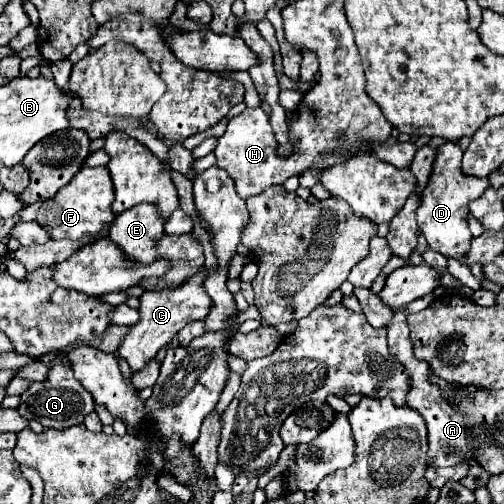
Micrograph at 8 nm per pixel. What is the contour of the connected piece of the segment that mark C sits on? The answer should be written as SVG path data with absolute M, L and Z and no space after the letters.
M204 272L192 276L192 280L188 284L182 284L176 290L162 290L162 292L144 292L140 296L140 320L132 326L128 326L128 334L124 336L124 340L120 342L116 356L126 360L128 366L132 368L132 372L140 370L146 366L146 362L150 362L156 352L160 348L164 348L178 330L182 330L188 322L192 320L202 320L204 314L208 314L208 294L204 294L202 288L202 280L204 280Z

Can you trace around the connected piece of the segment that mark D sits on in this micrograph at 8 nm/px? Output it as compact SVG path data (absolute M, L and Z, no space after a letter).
M444 142L436 150L434 168L430 174L430 180L422 192L420 206L416 210L416 220L420 232L426 236L428 246L444 256L452 256L460 260L468 250L472 242L472 232L468 228L468 202L474 198L480 198L484 190L490 186L488 178L478 176L466 176L462 172L462 150L456 142Z

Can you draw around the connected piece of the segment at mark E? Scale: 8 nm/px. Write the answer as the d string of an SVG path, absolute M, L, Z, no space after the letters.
M140 204L124 210L110 226L108 238L134 264L152 264L158 260L156 242L164 234L164 222L156 214L156 206Z

